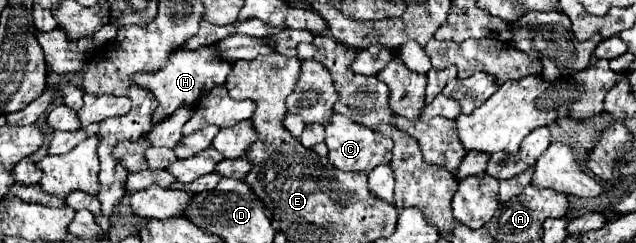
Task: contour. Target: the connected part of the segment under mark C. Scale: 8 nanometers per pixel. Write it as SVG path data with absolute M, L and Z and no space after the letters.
M334 114L330 124L326 126L326 146L328 160L342 172L370 172L380 164L388 164L392 158L392 138L378 134L378 130L370 130L352 122L342 114Z

